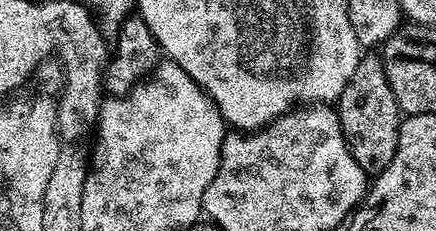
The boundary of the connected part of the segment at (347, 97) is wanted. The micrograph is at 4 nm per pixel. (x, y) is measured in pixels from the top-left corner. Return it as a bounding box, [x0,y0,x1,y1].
[337,53,401,176]

